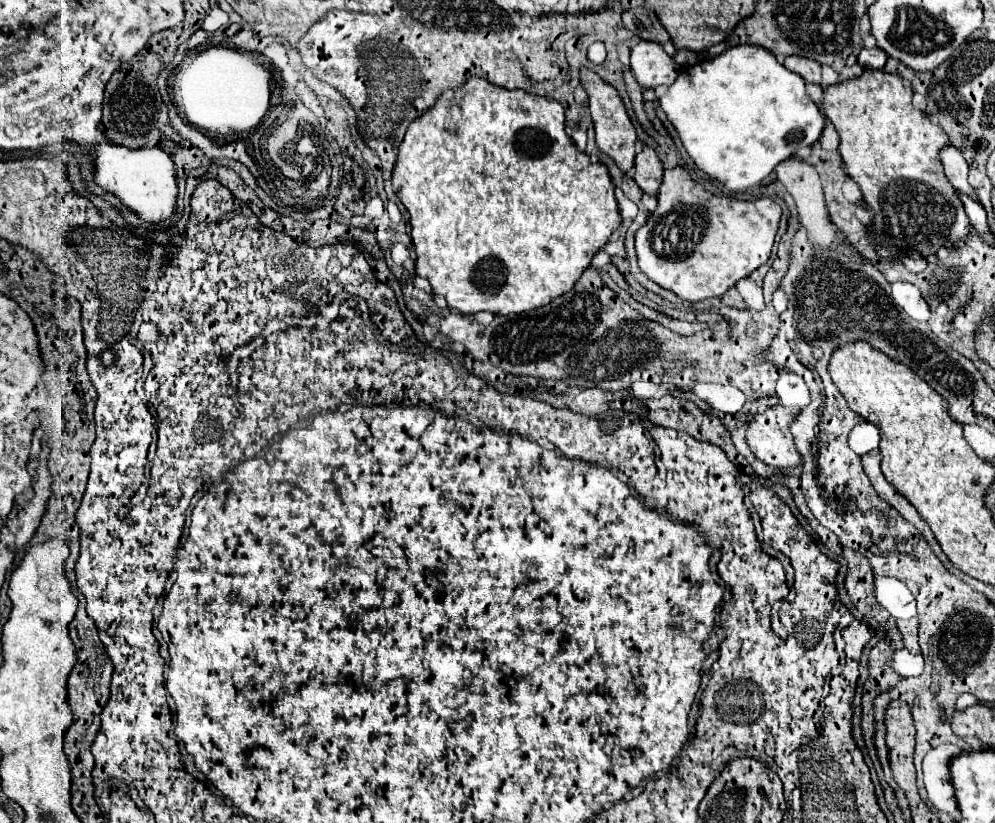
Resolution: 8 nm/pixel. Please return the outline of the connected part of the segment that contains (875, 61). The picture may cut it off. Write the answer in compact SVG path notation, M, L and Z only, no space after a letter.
M862 48L862 52L858 54L858 64L862 68L882 70L886 60L888 60L888 56L886 56L886 52L882 52L882 48Z

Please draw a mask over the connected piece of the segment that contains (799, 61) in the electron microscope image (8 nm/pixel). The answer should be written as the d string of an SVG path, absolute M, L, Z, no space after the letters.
M786 56L784 66L796 74L800 74L810 84L820 84L820 64L816 60L808 60L804 56Z

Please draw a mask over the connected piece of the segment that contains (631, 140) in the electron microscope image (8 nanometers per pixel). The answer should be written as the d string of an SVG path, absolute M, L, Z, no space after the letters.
M580 68L580 84L586 88L588 92L588 108L590 108L590 114L592 114L592 120L594 120L594 128L596 128L596 146L600 148L600 152L608 154L620 170L628 172L634 164L634 144L636 144L636 128L624 108L624 102L618 94L618 90L610 84L606 84L596 72L588 70L588 68Z

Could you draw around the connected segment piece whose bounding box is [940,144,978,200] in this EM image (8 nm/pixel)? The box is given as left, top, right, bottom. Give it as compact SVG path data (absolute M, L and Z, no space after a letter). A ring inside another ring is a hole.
M948 144L948 146L942 148L942 152L940 152L940 160L942 160L942 166L944 166L946 178L948 178L956 188L960 188L962 192L966 192L966 194L972 196L974 200L978 200L976 194L974 194L974 190L972 190L972 186L968 184L968 164L966 164L966 160L962 158L960 150L958 150L956 146Z

